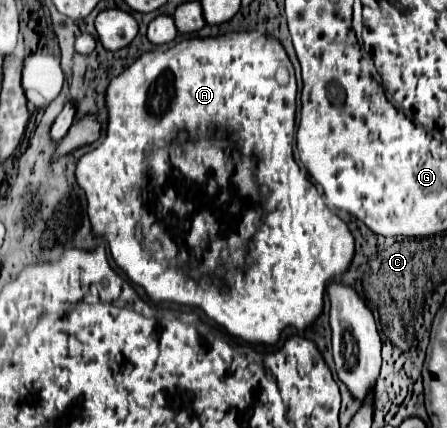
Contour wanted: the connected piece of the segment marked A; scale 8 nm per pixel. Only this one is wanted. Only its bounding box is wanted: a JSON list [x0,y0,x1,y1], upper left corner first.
[77,32,355,344]

